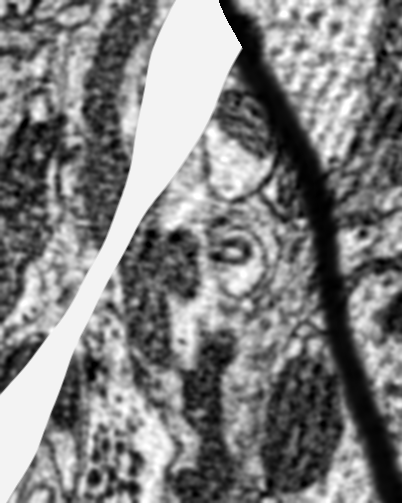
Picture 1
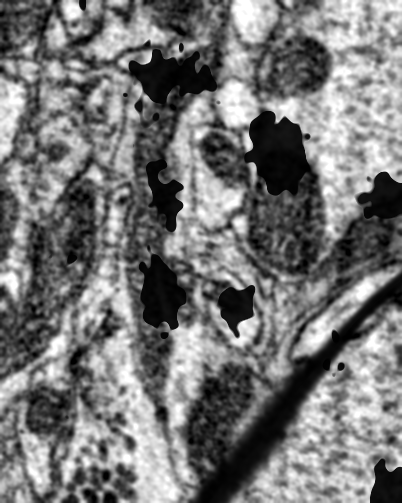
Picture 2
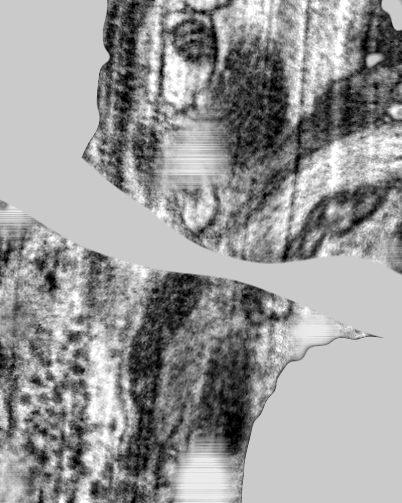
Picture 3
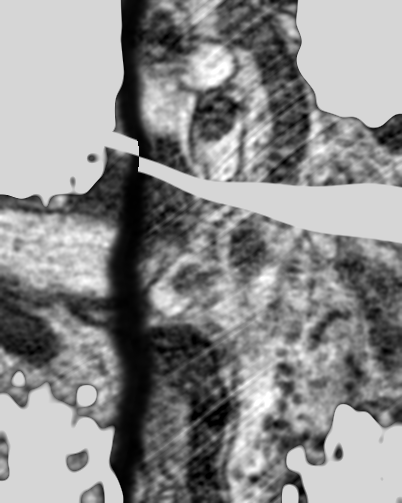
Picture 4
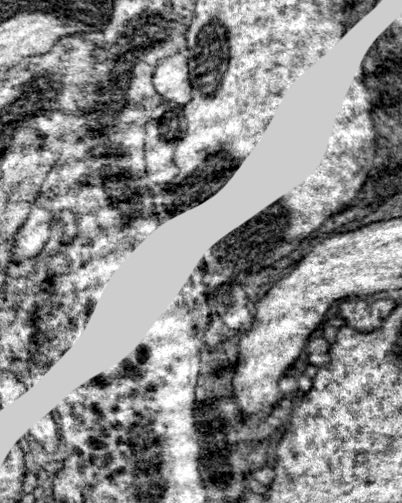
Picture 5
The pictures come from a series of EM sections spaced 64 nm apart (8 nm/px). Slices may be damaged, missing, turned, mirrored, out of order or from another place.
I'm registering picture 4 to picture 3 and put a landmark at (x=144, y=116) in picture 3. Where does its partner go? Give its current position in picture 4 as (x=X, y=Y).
(x=252, y=222)

